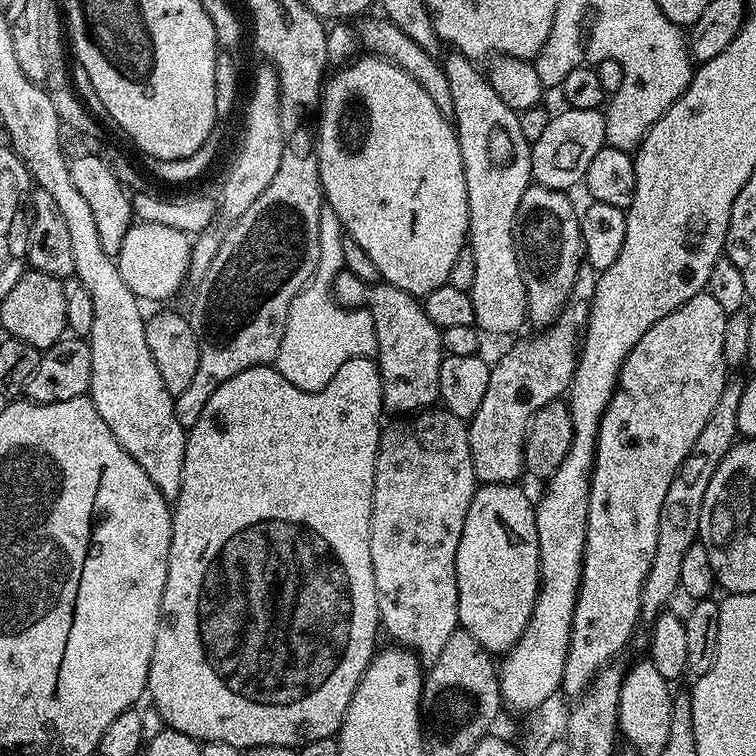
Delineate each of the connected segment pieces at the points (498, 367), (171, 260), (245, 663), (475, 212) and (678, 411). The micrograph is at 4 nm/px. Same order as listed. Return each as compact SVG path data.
M587 262L581 263L574 278L574 290L570 290L570 298L555 322L537 331L533 340L514 345L497 364L491 365L490 382L486 382L486 395L482 397L482 406L478 406L472 419L467 421L474 474L480 484L510 484L519 481L519 476L525 475L524 439L528 433L528 423L535 412L542 410L542 406L561 399L572 385L574 370L580 361L580 345L584 343L584 331L588 328L588 319L592 313L597 275L596 269L591 268Z
M133 223L126 238L122 238L120 253L114 257L126 286L141 301L164 300L172 296L184 280L189 279L188 267L192 261L192 240L189 233L174 230L174 226Z
M359 356L350 358L338 366L338 374L322 386L317 392L298 390L282 374L272 366L261 366L242 370L242 374L234 374L214 394L210 394L210 402L202 406L202 414L198 414L198 422L194 422L192 428L186 432L186 454L182 466L182 490L174 502L172 513L172 541L170 542L170 554L168 555L168 573L166 574L166 586L162 594L162 606L160 607L160 625L158 634L154 638L154 654L150 658L150 674L148 675L147 695L152 695L151 707L156 709L161 721L167 727L178 730L190 738L198 741L227 742L229 746L238 746L245 750L258 746L286 746L297 749L306 742L314 742L318 738L333 738L339 733L340 723L344 721L346 710L350 706L350 698L362 678L362 674L368 669L374 653L377 651L376 632L380 628L380 611L376 605L376 583L374 582L374 566L370 562L370 518L372 517L372 499L374 498L374 470L376 469L376 455L380 449L380 412L385 411L384 395L382 394L382 382L380 381L380 366L371 356Z
M452 50L447 53L448 57L443 57L444 73L446 74L446 82L450 82L450 94L454 97L454 127L456 129L456 137L458 138L458 146L462 154L462 166L466 174L466 198L468 199L468 239L467 247L471 248L474 254L474 286L470 293L472 305L474 306L474 318L476 319L475 327L481 333L493 332L496 336L508 336L511 332L516 332L520 327L525 327L528 318L528 303L526 302L526 286L522 282L522 274L518 266L518 258L516 257L516 211L518 210L518 202L522 202L522 194L526 194L526 190L533 183L532 178L532 145L528 143L528 139L522 135L522 126L520 125L520 113L516 112L510 106L506 106L506 102L502 102L502 98L498 98L498 94L494 94L494 86L490 86L487 75L483 71L480 72L473 61L468 60L462 53Z
M707 290L694 294L694 298L678 306L678 310L654 322L622 362L616 389L602 414L596 439L582 578L574 606L566 668L560 683L564 696L568 698L581 696L596 675L615 661L612 659L627 646L636 628L636 620L641 619L642 586L646 574L650 574L650 562L654 562L654 549L658 546L662 501L666 499L666 490L670 490L670 482L674 482L674 474L682 466L686 454L690 454L690 446L694 446L702 426L706 426L724 389L726 365L722 338L728 315Z

